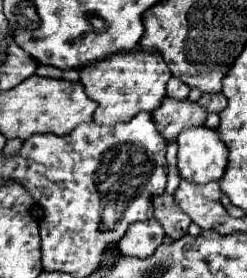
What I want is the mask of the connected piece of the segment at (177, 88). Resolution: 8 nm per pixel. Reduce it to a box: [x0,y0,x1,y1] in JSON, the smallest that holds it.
[166,76,190,100]

